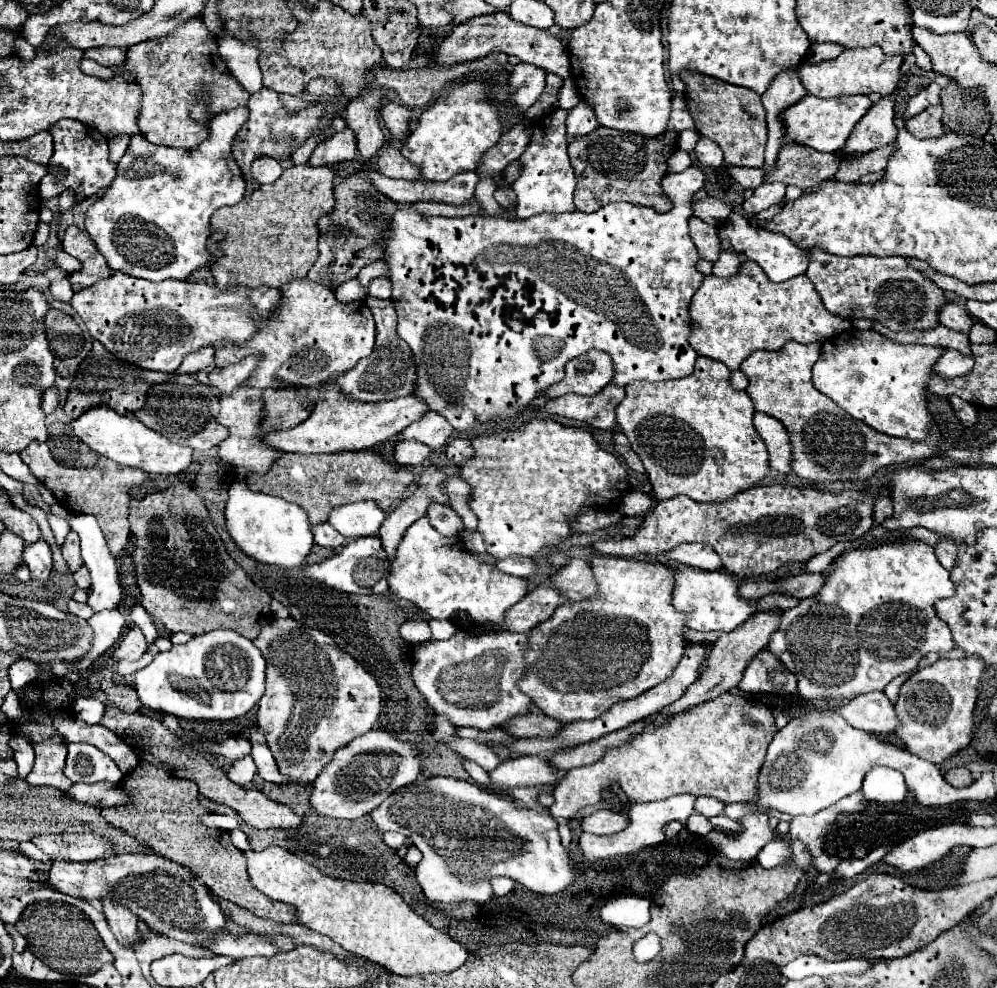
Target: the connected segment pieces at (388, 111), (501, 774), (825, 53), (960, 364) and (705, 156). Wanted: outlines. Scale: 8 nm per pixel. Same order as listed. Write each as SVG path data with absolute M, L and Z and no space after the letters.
M388 101L382 109L380 109L382 121L384 125L390 129L390 133L404 141L408 137L408 119L410 119L410 109L406 109L404 105L398 105L394 101Z
M536 755L506 759L488 775L490 775L488 789L502 795L506 795L510 789L516 789L516 787L548 785L560 779L560 773L556 769L550 769L550 765Z
M812 43L810 51L808 51L808 61L816 63L816 61L826 61L826 59L834 59L842 53L842 45L838 43Z
M946 349L944 355L934 363L932 371L942 379L956 379L956 377L962 377L962 375L970 373L972 367L974 367L974 359L972 357L964 357L958 351Z
M700 137L696 147L694 147L694 155L702 165L708 165L708 167L720 167L722 165L722 149L712 139Z

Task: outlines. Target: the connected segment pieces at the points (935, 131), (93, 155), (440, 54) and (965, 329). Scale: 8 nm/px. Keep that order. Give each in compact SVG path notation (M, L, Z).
M928 107L922 111L918 117L906 119L908 131L918 137L918 139L928 139L928 137L940 137L944 133L942 125L942 109L940 107Z
M64 119L58 121L50 127L50 133L54 137L54 157L50 159L50 165L58 165L66 169L66 177L64 179L56 179L54 175L44 175L38 191L42 197L50 199L54 195L60 195L64 189L74 189L78 195L78 201L84 197L90 197L94 193L98 193L100 189L106 189L106 169L116 169L116 165L112 165L108 161L108 139L98 133L92 127L86 127L80 121L74 119Z
M506 11L478 15L478 17L472 17L460 25L456 25L454 31L446 37L446 41L442 41L442 45L438 45L438 49L434 51L434 57L440 65L448 67L448 65L454 65L460 61L472 61L472 59L486 57L494 49L502 51L506 55L514 55L524 63L538 65L538 67L546 69L548 73L560 75L562 79L570 77L570 53L562 45L562 41L558 37L550 35L548 31L530 29L528 25L514 21Z
M946 303L940 309L940 323L946 325L948 329L954 329L960 333L970 333L970 327L974 325L968 311L958 303Z

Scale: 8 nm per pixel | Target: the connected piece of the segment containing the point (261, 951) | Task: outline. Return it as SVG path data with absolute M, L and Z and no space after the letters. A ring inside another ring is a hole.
M228 919L228 929L232 935L222 937L218 941L212 941L208 945L210 951L214 951L216 955L228 955L228 957L236 957L236 959L244 959L244 957L270 957L274 953L278 953L278 949L266 941L264 937L258 937L254 933L242 933L242 927L238 927L234 921Z

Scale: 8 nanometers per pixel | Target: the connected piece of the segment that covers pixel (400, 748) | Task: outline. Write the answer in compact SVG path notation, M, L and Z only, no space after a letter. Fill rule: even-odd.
M372 729L366 735L352 739L346 747L334 753L334 759L322 769L312 783L310 807L320 817L358 819L378 807L390 793L410 785L420 775L416 743L402 741L384 729Z

